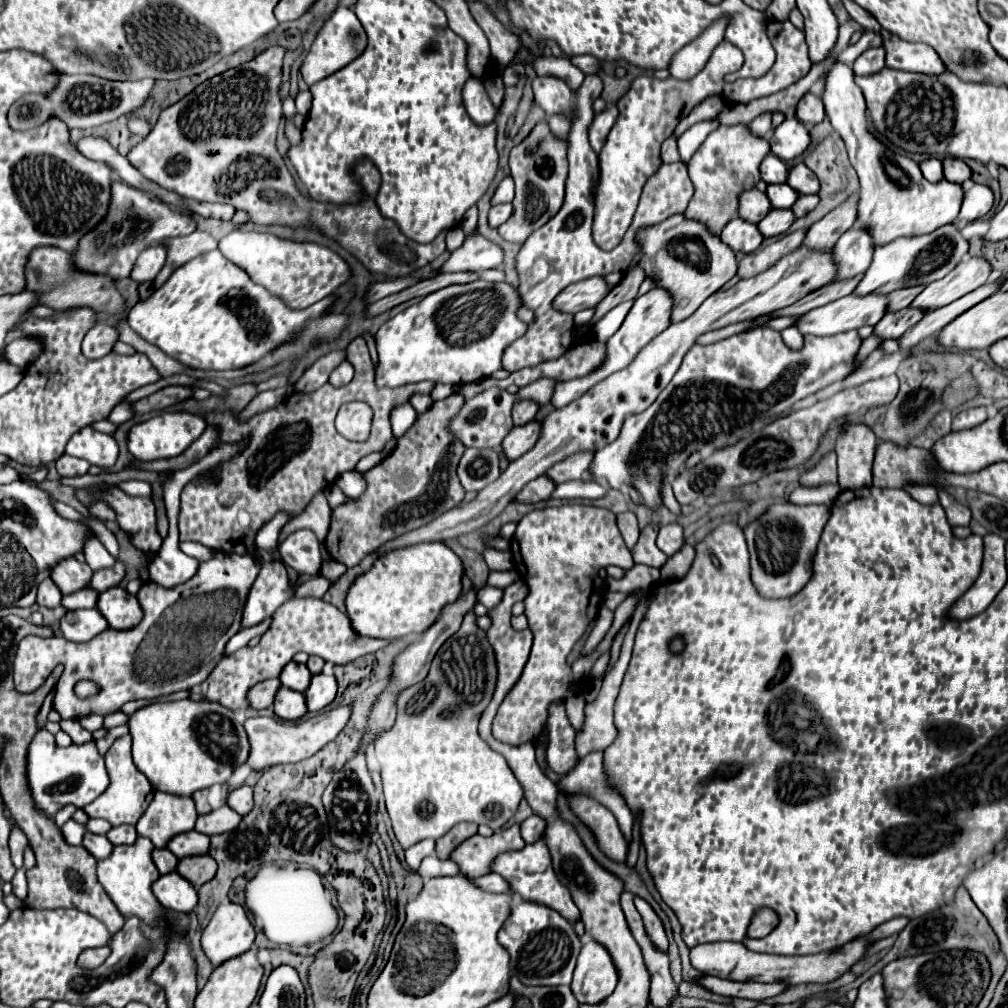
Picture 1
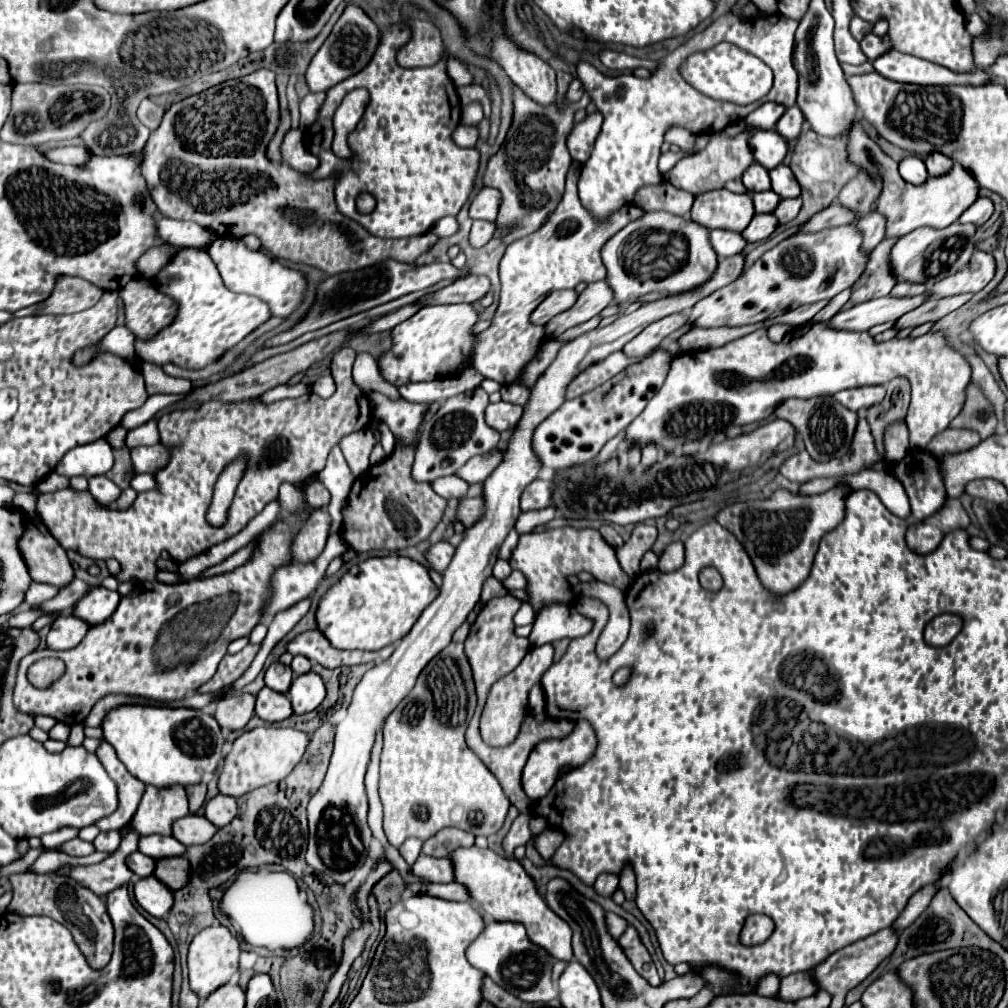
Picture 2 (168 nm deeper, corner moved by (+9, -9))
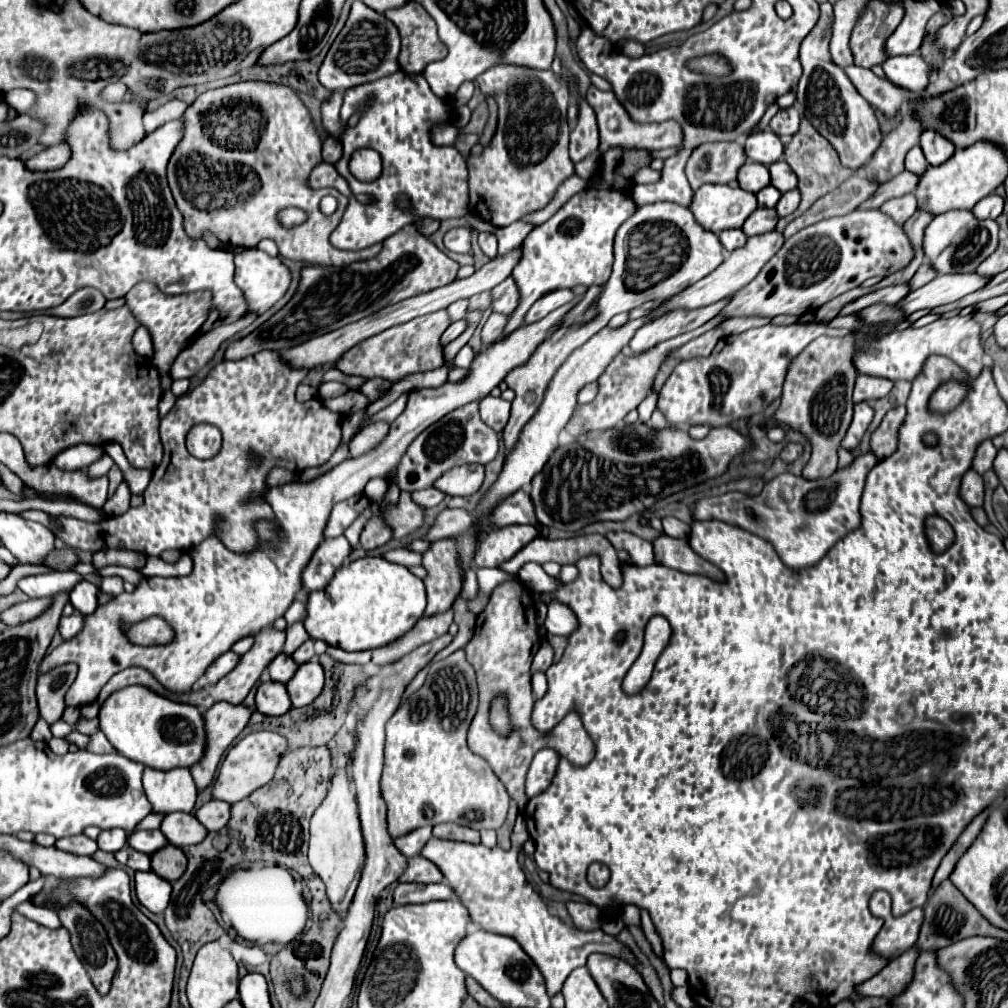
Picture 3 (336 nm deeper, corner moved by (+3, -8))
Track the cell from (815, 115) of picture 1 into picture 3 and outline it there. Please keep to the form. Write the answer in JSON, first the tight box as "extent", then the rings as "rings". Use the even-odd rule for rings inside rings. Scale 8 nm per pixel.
{"extent":[769,107,799,137],"rings":[[[787,107],[781,109],[769,123],[771,131],[779,137],[791,137],[797,133],[799,129],[799,113],[795,111],[795,107]]]}

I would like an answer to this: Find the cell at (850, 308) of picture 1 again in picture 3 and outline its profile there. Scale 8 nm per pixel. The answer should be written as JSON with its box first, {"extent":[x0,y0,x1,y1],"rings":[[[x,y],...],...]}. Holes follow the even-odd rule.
{"extent":[899,271,991,315],"rings":[[[977,271],[935,277],[925,287],[911,291],[899,303],[899,307],[905,311],[905,315],[911,315],[913,311],[919,311],[919,309],[933,309],[933,307],[939,307],[945,303],[953,303],[953,301],[957,301],[973,291],[979,291],[989,281],[991,281],[991,277],[979,275]]]}

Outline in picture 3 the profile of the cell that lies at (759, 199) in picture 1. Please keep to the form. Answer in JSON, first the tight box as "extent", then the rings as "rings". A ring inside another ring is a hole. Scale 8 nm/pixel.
{"extent":[689,185,757,235],"rings":[[[729,185],[699,187],[689,205],[695,221],[715,235],[719,235],[723,229],[741,227],[755,209],[757,199],[753,193],[739,187],[733,189]]]}

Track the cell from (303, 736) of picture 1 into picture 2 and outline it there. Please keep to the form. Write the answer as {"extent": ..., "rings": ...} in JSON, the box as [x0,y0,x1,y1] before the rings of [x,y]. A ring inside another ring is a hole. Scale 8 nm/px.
{"extent":[219,726,311,796],"rings":[[[261,726],[243,732],[235,742],[231,752],[225,758],[221,776],[219,776],[219,790],[227,796],[243,796],[259,786],[283,780],[303,758],[311,736],[301,730],[293,728],[277,728],[277,726]]]}

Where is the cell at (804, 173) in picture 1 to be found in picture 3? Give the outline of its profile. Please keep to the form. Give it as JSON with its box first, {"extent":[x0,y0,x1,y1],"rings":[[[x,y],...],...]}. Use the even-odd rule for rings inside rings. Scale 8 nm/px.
{"extent":[769,161,797,193],"rings":[[[775,161],[769,167],[769,175],[771,175],[771,185],[777,187],[781,193],[797,189],[797,177],[785,161]]]}

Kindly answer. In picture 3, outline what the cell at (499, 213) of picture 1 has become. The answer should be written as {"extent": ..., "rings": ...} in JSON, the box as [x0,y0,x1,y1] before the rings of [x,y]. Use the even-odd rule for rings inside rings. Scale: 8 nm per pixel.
{"extent":[479,233,497,259],"rings":[[[479,233],[479,245],[483,249],[483,253],[493,259],[497,257],[497,237],[491,233]]]}

